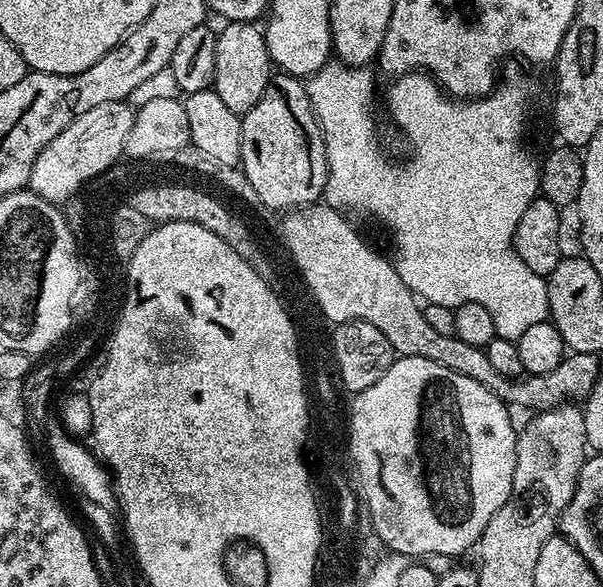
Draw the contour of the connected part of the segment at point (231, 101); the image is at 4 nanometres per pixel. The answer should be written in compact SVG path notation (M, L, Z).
M228 21L222 27L215 34L217 67L213 71L213 88L229 106L229 111L242 115L257 107L257 99L265 95L265 87L269 87L273 76L273 62L264 30L256 22Z

